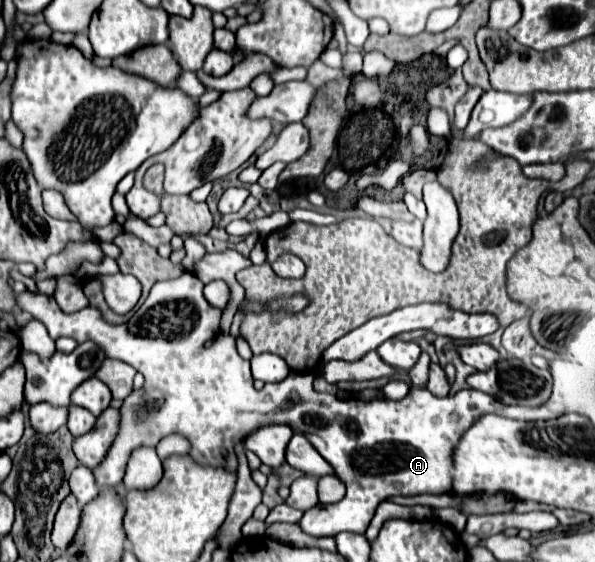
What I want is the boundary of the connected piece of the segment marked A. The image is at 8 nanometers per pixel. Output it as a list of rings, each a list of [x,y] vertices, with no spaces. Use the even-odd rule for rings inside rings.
[[[184,272],[182,278],[174,278],[168,282],[158,282],[152,286],[150,300],[142,304],[134,316],[124,322],[124,324],[108,324],[100,312],[92,306],[86,306],[84,310],[66,314],[60,310],[56,304],[54,296],[46,294],[34,294],[34,292],[20,292],[16,294],[16,302],[22,310],[30,312],[36,320],[40,320],[48,334],[56,340],[58,336],[70,336],[78,344],[92,340],[100,350],[104,350],[106,358],[118,358],[128,364],[132,364],[138,372],[144,374],[144,386],[138,392],[128,396],[128,406],[126,400],[120,406],[120,424],[118,424],[118,434],[108,448],[108,454],[104,460],[92,468],[94,478],[98,488],[110,488],[122,484],[124,472],[126,472],[126,462],[132,454],[132,450],[140,446],[156,446],[164,436],[168,434],[182,434],[190,442],[190,458],[198,462],[200,466],[216,466],[216,468],[226,468],[234,472],[234,460],[228,460],[228,454],[234,454],[236,442],[244,442],[252,432],[256,432],[262,426],[268,424],[288,424],[294,432],[300,432],[308,438],[308,442],[326,458],[332,466],[338,478],[346,484],[346,496],[342,502],[336,504],[332,514],[334,526],[330,524],[328,528],[320,524],[318,512],[326,512],[312,508],[304,512],[300,526],[304,532],[316,536],[336,536],[342,530],[348,532],[360,532],[364,534],[376,506],[386,500],[388,496],[418,496],[418,494],[448,494],[452,492],[452,474],[454,474],[454,448],[458,446],[462,434],[484,414],[498,414],[506,416],[512,420],[524,420],[524,422],[534,422],[534,420],[552,420],[568,412],[578,410],[578,370],[570,370],[570,360],[556,358],[550,362],[550,372],[554,376],[554,392],[550,400],[538,408],[520,408],[520,406],[506,406],[492,396],[480,392],[480,390],[460,390],[454,396],[438,398],[430,394],[428,390],[412,390],[404,400],[372,400],[372,402],[362,402],[362,400],[344,400],[334,394],[326,392],[316,392],[312,388],[314,374],[310,372],[290,372],[286,380],[278,384],[264,384],[262,390],[256,390],[252,384],[252,374],[250,374],[250,364],[248,360],[240,358],[236,352],[235,339],[223,334],[220,330],[222,311],[206,302],[202,294],[204,284],[190,272]],[[176,332],[190,332],[176,338]],[[136,398],[136,406],[130,406],[130,402]]]

